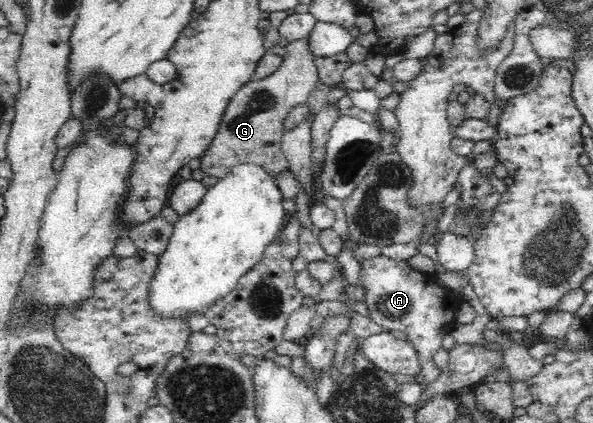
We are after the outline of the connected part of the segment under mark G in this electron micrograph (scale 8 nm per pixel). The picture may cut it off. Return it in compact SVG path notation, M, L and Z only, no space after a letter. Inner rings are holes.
M308 38L289 43L281 67L263 81L253 80L241 87L229 102L216 138L200 157L200 169L209 176L223 178L237 163L256 163L269 175L283 172L289 166L282 151L286 114L309 98L318 83L315 56L310 52Z

